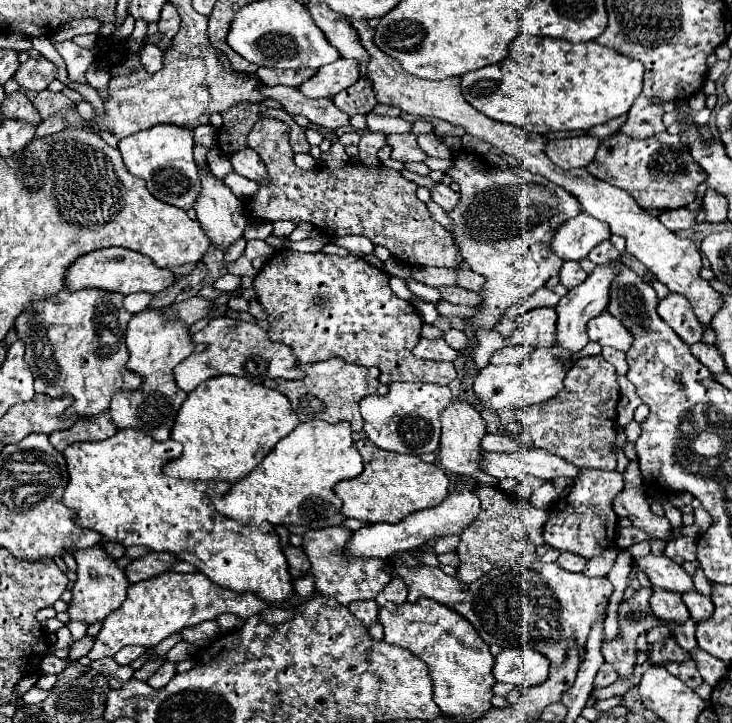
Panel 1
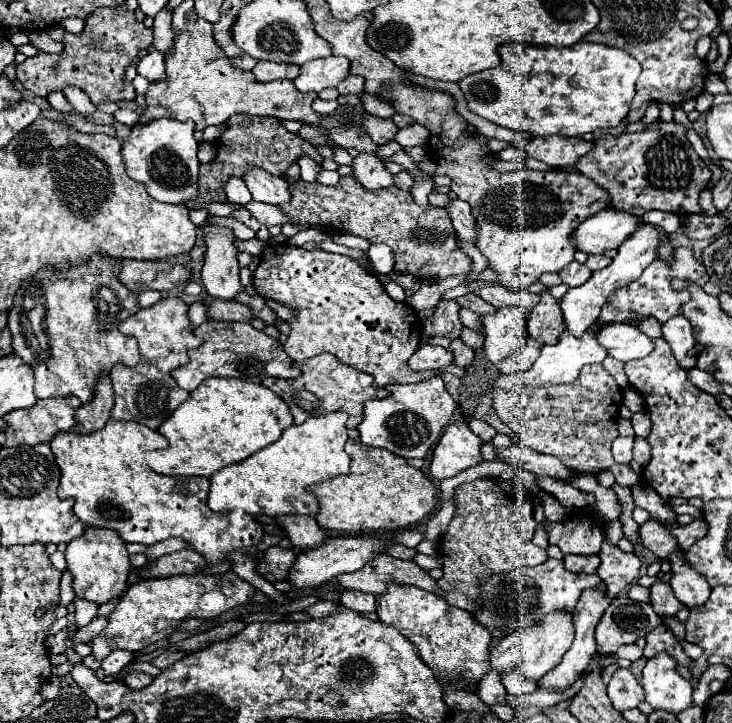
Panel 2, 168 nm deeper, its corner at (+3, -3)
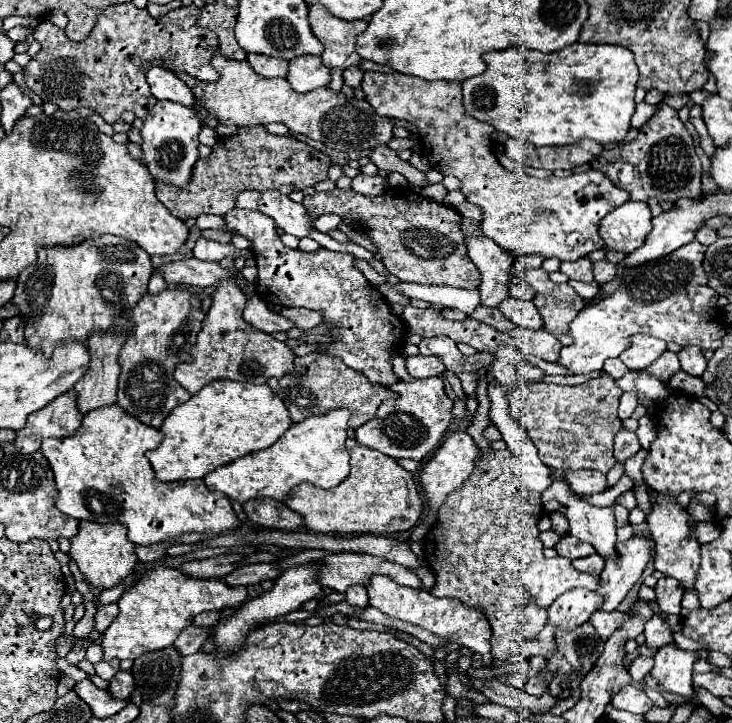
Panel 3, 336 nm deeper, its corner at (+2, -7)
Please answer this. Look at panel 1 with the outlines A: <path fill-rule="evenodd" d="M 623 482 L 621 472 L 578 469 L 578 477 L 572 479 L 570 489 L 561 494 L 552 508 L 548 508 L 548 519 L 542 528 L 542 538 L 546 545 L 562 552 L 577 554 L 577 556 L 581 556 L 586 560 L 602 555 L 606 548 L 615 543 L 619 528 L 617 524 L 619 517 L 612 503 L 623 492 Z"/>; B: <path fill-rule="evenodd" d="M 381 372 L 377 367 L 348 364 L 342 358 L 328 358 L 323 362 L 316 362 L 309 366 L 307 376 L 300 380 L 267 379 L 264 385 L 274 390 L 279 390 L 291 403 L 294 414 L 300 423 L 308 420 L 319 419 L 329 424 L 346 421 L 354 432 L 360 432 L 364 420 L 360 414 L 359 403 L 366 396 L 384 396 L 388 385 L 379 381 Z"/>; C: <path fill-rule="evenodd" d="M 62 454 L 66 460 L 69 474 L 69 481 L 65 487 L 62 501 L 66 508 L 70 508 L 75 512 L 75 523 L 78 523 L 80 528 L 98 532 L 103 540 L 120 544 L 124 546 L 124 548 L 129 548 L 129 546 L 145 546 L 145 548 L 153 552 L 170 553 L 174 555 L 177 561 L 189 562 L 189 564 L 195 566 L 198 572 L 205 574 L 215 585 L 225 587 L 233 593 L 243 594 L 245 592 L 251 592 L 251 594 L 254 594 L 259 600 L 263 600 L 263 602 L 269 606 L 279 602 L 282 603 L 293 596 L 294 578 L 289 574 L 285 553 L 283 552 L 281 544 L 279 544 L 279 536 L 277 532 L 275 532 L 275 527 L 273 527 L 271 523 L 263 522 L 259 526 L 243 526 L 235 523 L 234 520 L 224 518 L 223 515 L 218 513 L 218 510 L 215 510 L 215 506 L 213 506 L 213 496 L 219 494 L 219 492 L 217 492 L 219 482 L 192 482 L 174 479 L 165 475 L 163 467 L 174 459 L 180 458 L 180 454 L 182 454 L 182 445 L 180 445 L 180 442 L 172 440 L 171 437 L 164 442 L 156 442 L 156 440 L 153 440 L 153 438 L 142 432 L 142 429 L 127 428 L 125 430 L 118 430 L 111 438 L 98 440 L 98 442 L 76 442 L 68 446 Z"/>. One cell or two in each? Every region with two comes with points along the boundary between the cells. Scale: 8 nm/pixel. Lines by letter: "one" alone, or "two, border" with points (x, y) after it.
A: one
B: one
C: one

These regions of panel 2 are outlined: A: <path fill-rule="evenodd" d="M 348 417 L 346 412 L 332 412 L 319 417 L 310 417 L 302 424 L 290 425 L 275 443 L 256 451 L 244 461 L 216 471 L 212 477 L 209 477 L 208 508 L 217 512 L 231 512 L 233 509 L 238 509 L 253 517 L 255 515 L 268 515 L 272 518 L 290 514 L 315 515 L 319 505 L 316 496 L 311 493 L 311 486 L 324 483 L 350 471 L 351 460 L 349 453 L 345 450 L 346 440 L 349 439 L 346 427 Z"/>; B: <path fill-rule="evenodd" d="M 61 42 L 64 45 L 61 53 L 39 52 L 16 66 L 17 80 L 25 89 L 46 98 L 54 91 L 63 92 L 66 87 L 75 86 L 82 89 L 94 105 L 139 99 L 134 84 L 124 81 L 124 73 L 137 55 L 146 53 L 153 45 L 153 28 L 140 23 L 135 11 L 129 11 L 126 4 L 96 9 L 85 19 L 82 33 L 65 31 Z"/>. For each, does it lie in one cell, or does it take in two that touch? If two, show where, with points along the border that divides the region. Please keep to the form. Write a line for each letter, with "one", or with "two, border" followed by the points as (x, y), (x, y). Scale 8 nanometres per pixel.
A: one
B: one

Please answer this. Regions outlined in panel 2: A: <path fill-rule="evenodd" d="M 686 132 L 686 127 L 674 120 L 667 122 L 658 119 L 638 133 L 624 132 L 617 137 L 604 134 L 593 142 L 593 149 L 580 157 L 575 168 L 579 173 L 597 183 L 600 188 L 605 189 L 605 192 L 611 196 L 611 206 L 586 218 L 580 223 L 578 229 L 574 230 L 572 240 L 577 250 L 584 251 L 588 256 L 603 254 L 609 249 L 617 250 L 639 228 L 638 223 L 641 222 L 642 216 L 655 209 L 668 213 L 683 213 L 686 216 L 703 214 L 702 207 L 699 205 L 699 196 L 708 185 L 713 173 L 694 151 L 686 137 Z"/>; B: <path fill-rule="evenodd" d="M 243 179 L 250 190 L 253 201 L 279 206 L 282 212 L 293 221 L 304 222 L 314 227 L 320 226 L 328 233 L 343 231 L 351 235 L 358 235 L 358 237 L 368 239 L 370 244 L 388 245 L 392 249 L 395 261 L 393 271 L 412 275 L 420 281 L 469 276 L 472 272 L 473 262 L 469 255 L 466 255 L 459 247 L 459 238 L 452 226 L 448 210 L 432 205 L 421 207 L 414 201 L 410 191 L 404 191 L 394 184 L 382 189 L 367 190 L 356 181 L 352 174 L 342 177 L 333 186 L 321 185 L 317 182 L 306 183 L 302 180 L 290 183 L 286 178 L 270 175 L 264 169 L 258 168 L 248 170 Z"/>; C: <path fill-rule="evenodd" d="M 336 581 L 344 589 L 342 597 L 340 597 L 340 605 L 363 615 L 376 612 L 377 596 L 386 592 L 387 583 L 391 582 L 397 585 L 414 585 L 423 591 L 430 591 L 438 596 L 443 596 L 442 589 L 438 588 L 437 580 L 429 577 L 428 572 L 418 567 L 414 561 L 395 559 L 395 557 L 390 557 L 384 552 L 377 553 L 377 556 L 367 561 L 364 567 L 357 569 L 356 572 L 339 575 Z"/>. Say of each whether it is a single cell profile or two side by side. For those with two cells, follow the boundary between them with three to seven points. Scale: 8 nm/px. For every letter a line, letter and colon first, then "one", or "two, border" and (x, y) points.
A: two, border (610, 207), (632, 212), (640, 218)
B: two, border (290, 183), (289, 200), (279, 206)
C: two, border (344, 590), (347, 588), (357, 589), (363, 592), (371, 592), (376, 596)

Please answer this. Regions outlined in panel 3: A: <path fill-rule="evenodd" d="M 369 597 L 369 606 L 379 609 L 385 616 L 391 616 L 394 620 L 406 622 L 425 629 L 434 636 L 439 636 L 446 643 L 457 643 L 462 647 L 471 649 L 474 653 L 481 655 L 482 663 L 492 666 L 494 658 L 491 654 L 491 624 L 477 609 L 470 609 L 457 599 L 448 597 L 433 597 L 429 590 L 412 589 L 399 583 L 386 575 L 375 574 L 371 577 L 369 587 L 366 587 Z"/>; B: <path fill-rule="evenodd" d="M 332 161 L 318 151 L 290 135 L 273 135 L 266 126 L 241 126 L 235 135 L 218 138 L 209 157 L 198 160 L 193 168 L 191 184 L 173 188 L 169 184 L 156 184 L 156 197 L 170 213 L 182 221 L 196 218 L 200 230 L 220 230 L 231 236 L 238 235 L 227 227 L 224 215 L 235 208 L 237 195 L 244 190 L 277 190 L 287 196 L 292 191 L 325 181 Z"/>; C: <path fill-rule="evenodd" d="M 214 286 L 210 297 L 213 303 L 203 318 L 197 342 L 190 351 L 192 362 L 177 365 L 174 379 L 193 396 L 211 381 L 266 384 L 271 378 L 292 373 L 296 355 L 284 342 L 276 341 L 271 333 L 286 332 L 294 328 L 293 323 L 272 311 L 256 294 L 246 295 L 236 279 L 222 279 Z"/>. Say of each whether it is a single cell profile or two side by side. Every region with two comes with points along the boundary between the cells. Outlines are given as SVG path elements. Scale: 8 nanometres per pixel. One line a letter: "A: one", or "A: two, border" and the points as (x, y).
A: one
B: two, border (223, 216), (201, 213), (195, 217)
C: two, border (248, 296), (245, 299), (241, 316), (253, 327), (270, 334)

